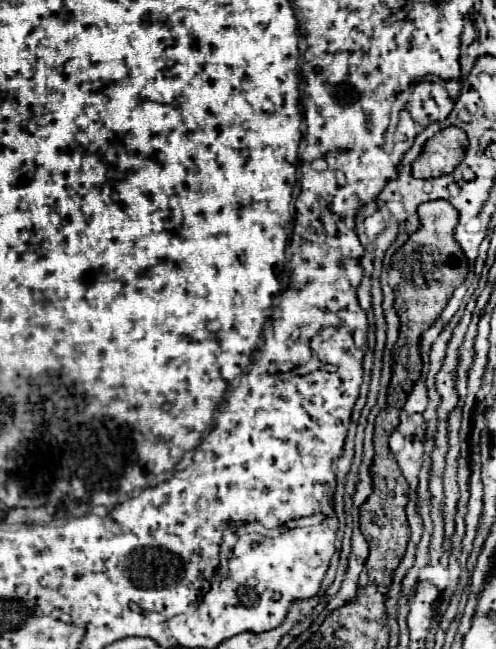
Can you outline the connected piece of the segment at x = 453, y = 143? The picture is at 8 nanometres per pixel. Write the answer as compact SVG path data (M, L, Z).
M448 127L436 133L424 147L424 153L414 161L412 175L420 179L452 173L460 164L468 147L468 137L460 127Z

